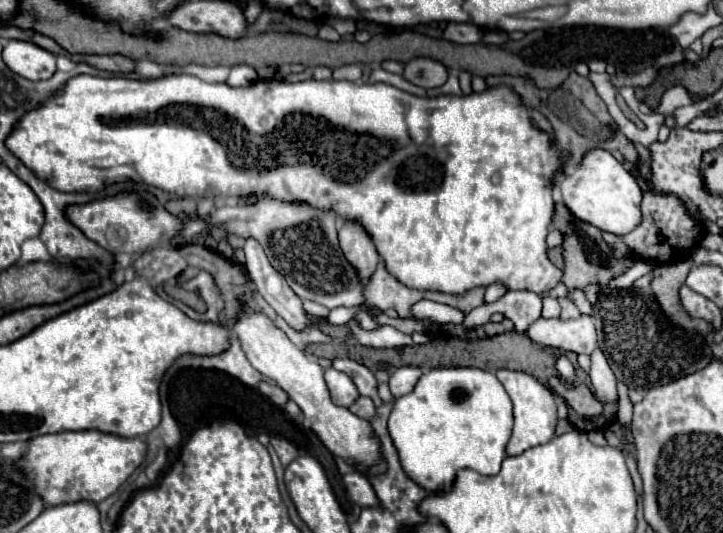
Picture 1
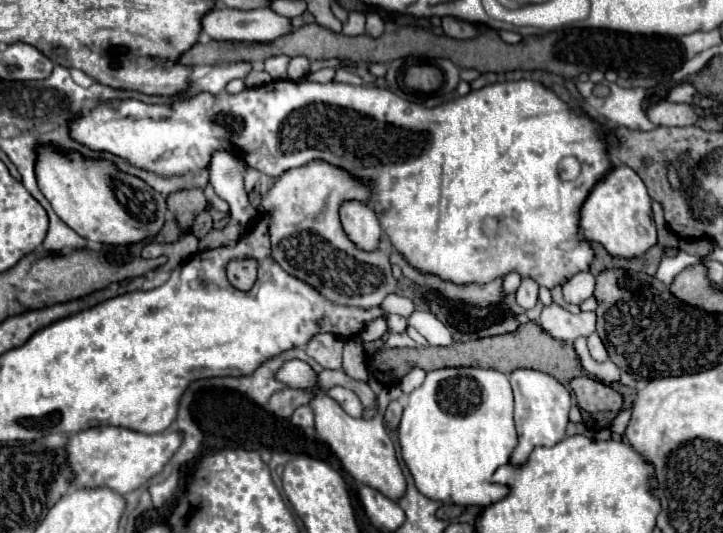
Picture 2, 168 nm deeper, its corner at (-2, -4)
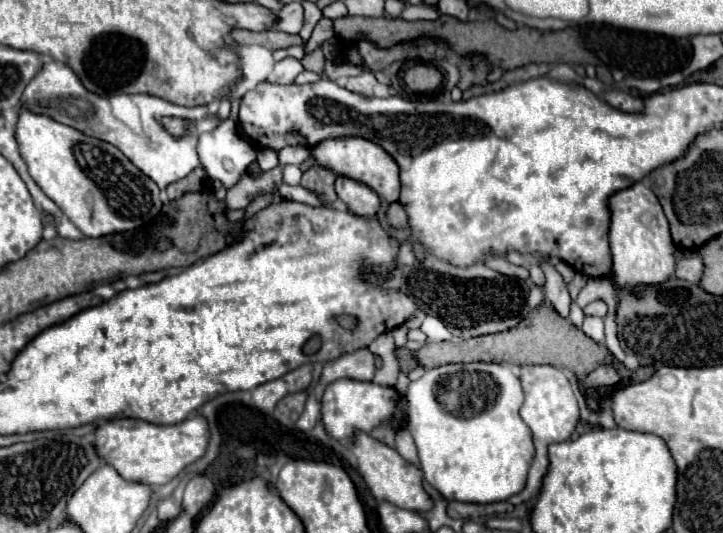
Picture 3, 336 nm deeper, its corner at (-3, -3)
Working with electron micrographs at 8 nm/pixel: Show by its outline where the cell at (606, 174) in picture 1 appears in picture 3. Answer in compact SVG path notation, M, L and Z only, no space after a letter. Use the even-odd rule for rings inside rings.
M635 182L629 188L623 188L613 196L609 196L609 212L611 212L609 246L613 256L615 282L625 288L633 288L635 284L665 282L675 270L675 258L673 258L675 244L671 240L667 218L661 210L657 196L643 182Z

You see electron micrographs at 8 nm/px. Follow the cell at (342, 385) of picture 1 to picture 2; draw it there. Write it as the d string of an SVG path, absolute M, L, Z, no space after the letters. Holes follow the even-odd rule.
M334 387L334 389L328 391L328 395L330 395L348 415L352 415L352 417L362 417L364 407L362 407L362 403L360 403L360 399L358 399L358 395L356 395L354 391L344 389L344 387Z

